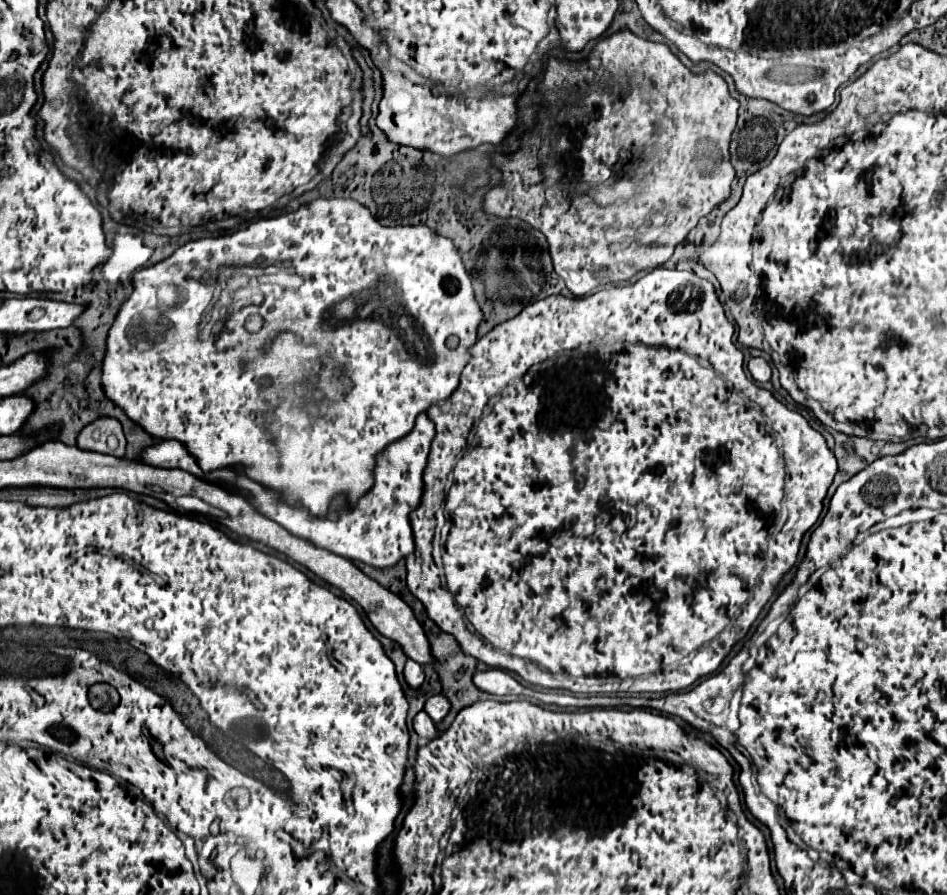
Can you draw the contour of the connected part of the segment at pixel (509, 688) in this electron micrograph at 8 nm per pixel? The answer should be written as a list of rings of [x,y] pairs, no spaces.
[[[499,668],[481,670],[473,676],[473,680],[475,680],[475,686],[479,686],[483,692],[489,692],[489,694],[497,694],[497,696],[507,696],[507,694],[531,696],[529,688],[521,686],[511,674],[507,674],[505,670],[499,670]]]

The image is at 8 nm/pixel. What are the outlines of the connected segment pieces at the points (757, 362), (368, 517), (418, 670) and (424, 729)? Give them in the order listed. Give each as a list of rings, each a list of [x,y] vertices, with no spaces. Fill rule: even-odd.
[[[751,358],[749,364],[747,364],[751,376],[757,380],[757,382],[769,382],[771,380],[771,368],[767,364],[765,358]]]
[[[421,412],[417,416],[415,428],[407,436],[403,436],[401,440],[391,442],[383,452],[379,452],[375,456],[375,468],[373,468],[375,484],[365,496],[361,496],[357,500],[355,506],[347,504],[347,500],[343,496],[335,496],[331,500],[329,510],[339,514],[337,520],[331,520],[331,518],[327,520],[325,516],[311,516],[311,512],[307,508],[303,508],[299,504],[295,504],[295,506],[287,504],[277,490],[265,488],[263,484],[247,478],[243,466],[237,466],[237,468],[229,466],[229,468],[203,472],[197,464],[195,456],[189,454],[185,444],[179,442],[179,440],[161,440],[153,446],[147,446],[147,448],[141,450],[139,458],[145,464],[151,464],[151,466],[187,470],[197,478],[203,478],[203,480],[209,480],[209,482],[215,482],[215,484],[223,484],[223,488],[227,492],[245,494],[247,502],[257,512],[275,520],[285,530],[289,530],[291,534],[295,534],[295,536],[299,536],[307,542],[311,542],[317,548],[325,548],[325,550],[329,550],[337,556],[343,556],[343,558],[349,558],[349,560],[355,560],[355,562],[363,562],[363,564],[369,564],[373,568],[391,568],[401,558],[415,552],[409,514],[421,504],[421,496],[423,496],[423,490],[425,490],[423,488],[423,468],[427,466],[427,456],[429,456],[433,438],[435,438],[435,424],[427,416],[427,412]],[[273,504],[275,504],[275,516],[277,518],[273,518],[273,514],[265,514],[265,512],[273,512]]]
[[[407,660],[405,664],[405,680],[411,688],[419,688],[423,684],[423,678],[425,678],[425,672],[423,672],[423,666],[417,664],[415,660]]]
[[[419,712],[419,714],[415,716],[413,728],[415,728],[415,732],[417,732],[421,738],[425,738],[425,740],[433,740],[433,738],[439,736],[439,730],[435,728],[435,724],[433,724],[433,720],[427,716],[427,712]]]

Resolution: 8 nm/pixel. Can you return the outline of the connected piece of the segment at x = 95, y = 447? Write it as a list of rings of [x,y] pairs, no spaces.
[[[101,416],[93,420],[79,432],[77,446],[81,450],[93,450],[93,452],[123,458],[125,456],[125,436],[123,436],[121,422],[111,416]]]

